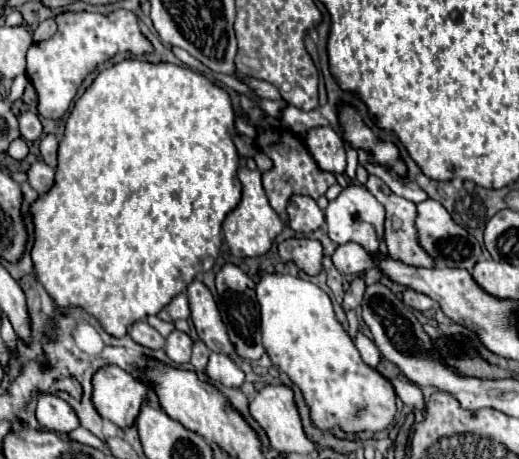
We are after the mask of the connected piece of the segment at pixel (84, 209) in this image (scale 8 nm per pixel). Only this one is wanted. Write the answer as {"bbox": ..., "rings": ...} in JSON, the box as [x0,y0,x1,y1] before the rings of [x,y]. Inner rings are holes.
{"bbox":[30,58,242,338],"rings":[[[126,58],[106,70],[102,70],[94,82],[86,88],[86,92],[76,100],[68,122],[66,122],[66,134],[60,142],[58,150],[58,166],[56,166],[56,182],[46,198],[40,198],[30,206],[34,216],[34,272],[36,280],[44,286],[44,290],[50,294],[52,302],[60,306],[64,312],[68,306],[80,306],[92,316],[96,316],[102,324],[102,328],[120,338],[128,332],[128,326],[136,320],[146,320],[152,314],[158,314],[176,294],[184,292],[184,288],[202,272],[208,272],[222,246],[222,222],[230,210],[234,210],[240,202],[240,190],[242,184],[236,178],[238,170],[238,152],[232,142],[234,136],[234,106],[230,94],[218,86],[212,78],[206,74],[194,70],[176,66],[170,62],[146,62],[138,58]]]}

